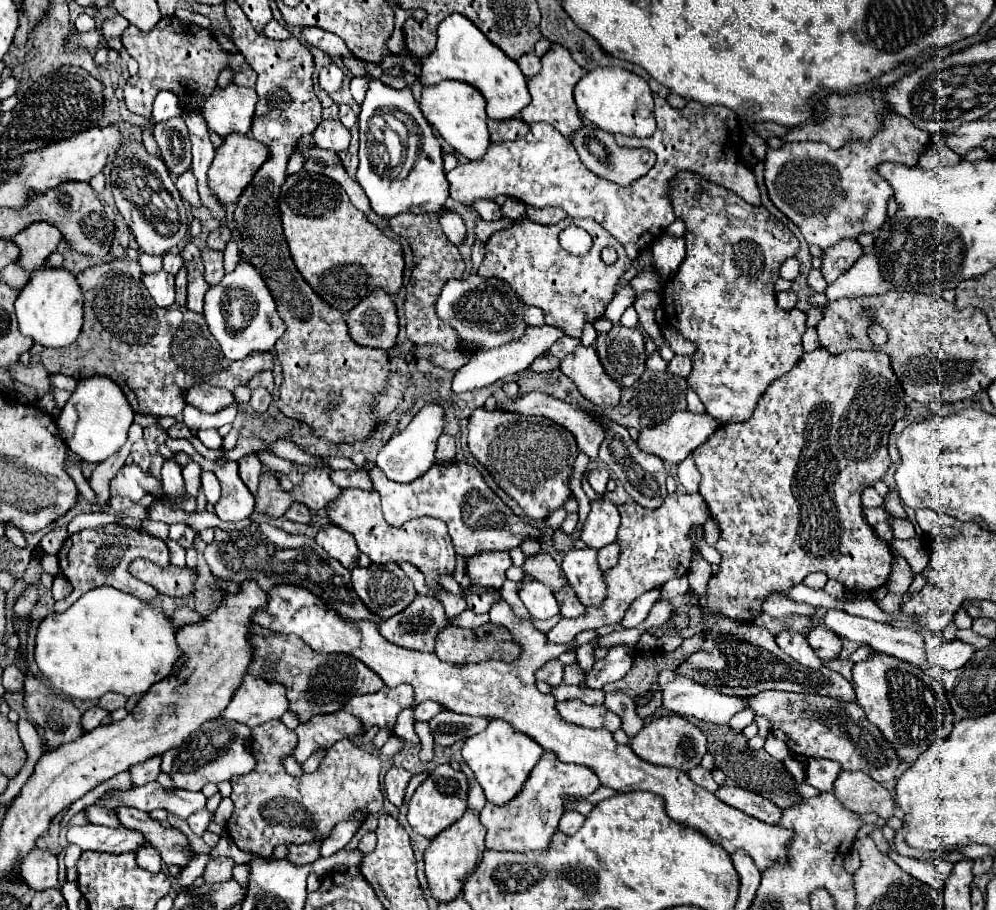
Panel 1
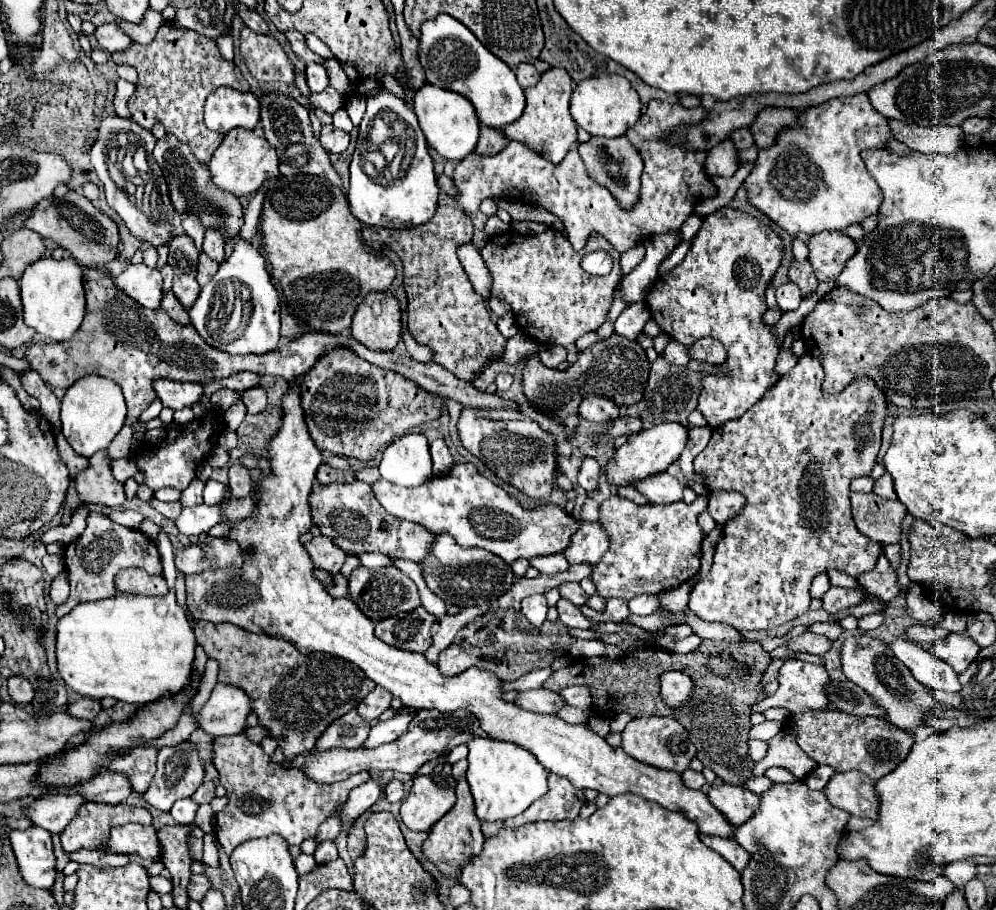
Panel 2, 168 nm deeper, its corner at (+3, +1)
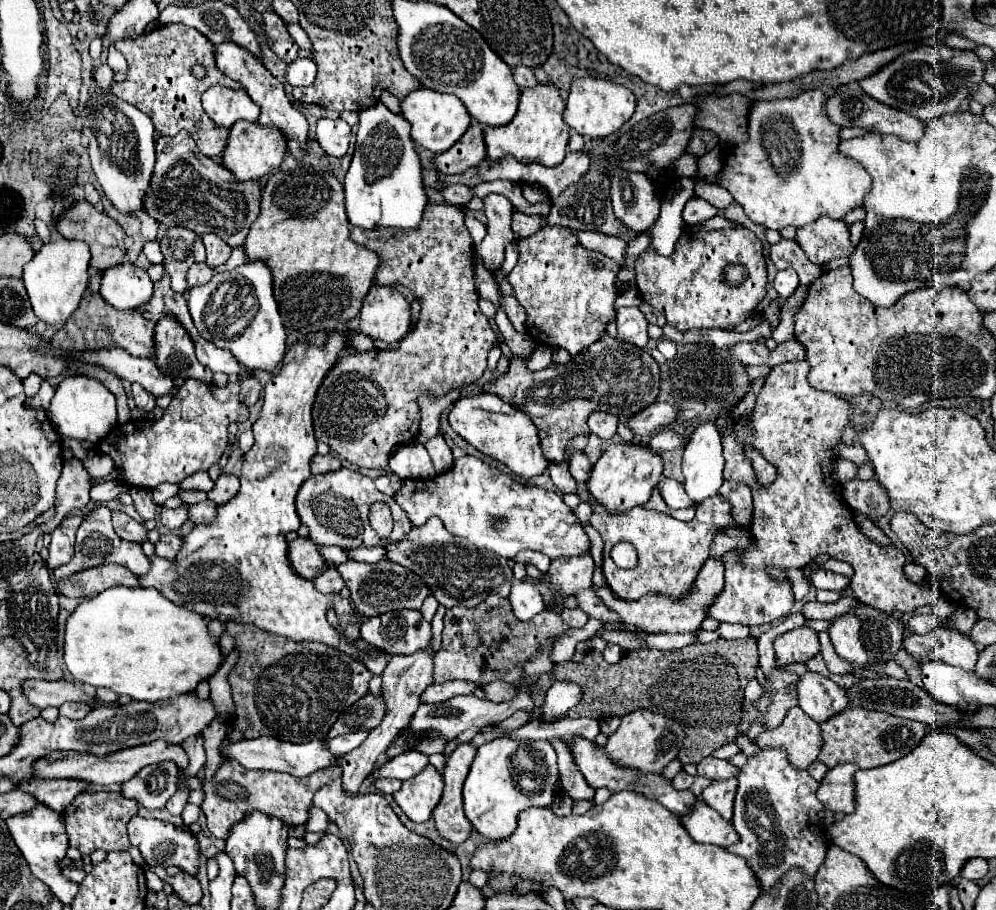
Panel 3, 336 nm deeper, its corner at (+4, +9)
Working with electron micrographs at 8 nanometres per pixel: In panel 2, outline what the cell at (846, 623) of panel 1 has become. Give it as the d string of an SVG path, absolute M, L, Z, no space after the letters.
M894 638L892 642L886 644L894 652L894 656L898 656L898 660L904 662L912 670L914 678L920 680L922 684L946 692L960 690L956 672L946 662L940 662L940 658L932 658L932 652L924 650L920 644L908 638Z

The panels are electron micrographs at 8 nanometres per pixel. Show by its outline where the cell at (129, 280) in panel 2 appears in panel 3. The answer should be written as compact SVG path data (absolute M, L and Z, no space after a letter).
M125 262L101 274L99 294L115 310L131 310L151 298L153 282L143 268Z

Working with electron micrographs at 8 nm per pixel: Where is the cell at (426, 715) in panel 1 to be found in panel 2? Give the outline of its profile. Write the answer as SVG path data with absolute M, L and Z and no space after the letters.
M402 712L396 714L392 720L388 722L378 722L376 726L372 726L372 732L368 736L368 740L364 742L364 748L376 748L384 742L394 742L400 734L404 734L404 730L408 728L408 722L414 718L416 714L410 712Z

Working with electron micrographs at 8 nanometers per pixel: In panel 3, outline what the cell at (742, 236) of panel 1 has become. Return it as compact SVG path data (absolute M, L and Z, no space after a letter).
M743 226L721 232L687 228L669 258L655 254L655 250L645 250L635 260L635 274L643 300L659 310L667 318L667 324L681 332L691 328L737 326L753 314L767 294L763 244Z

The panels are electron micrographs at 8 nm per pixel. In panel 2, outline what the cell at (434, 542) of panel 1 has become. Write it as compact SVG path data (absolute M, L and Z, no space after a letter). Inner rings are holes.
M352 482L352 484L314 484L310 496L312 522L320 528L320 532L332 538L346 554L364 554L364 552L380 552L394 558L404 558L420 564L420 558L428 556L436 534L424 530L416 522L408 522L396 516L390 516L374 498L370 484ZM382 522L386 528L382 528Z

